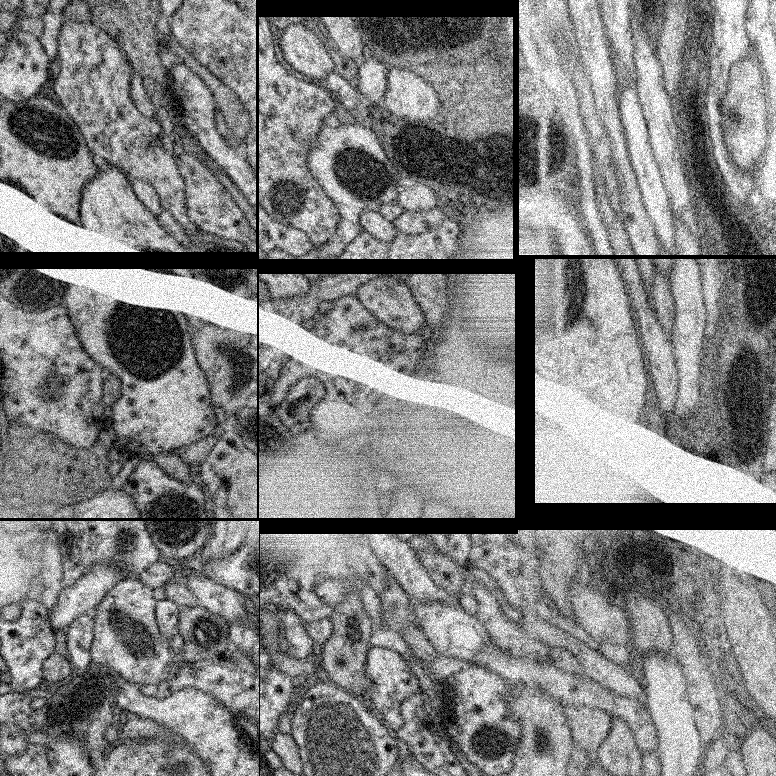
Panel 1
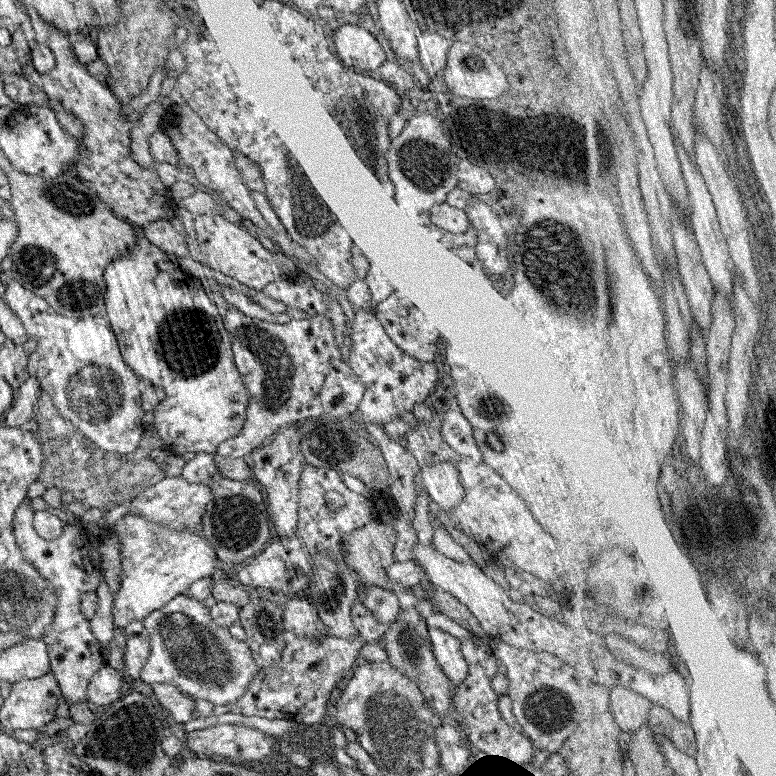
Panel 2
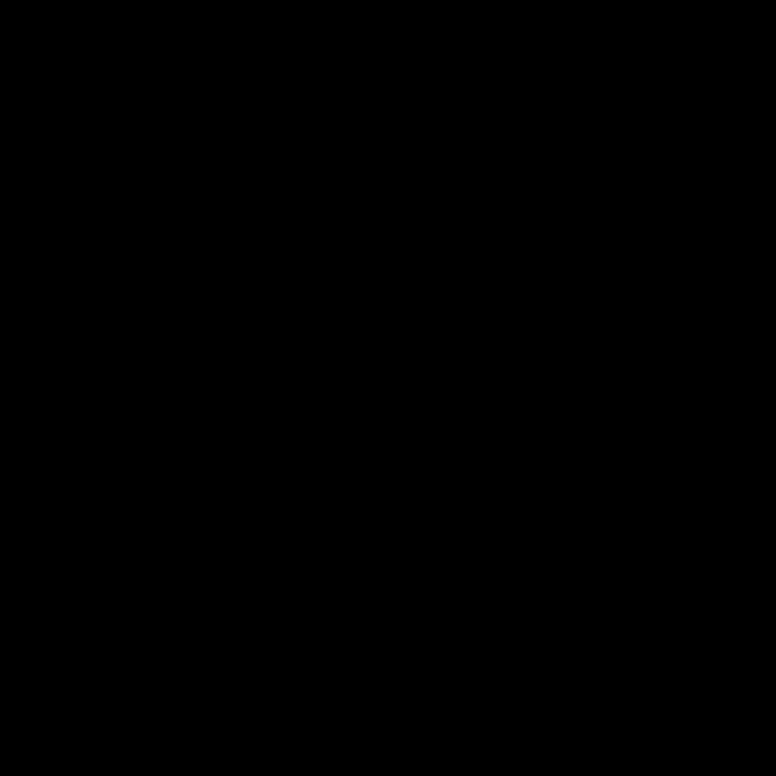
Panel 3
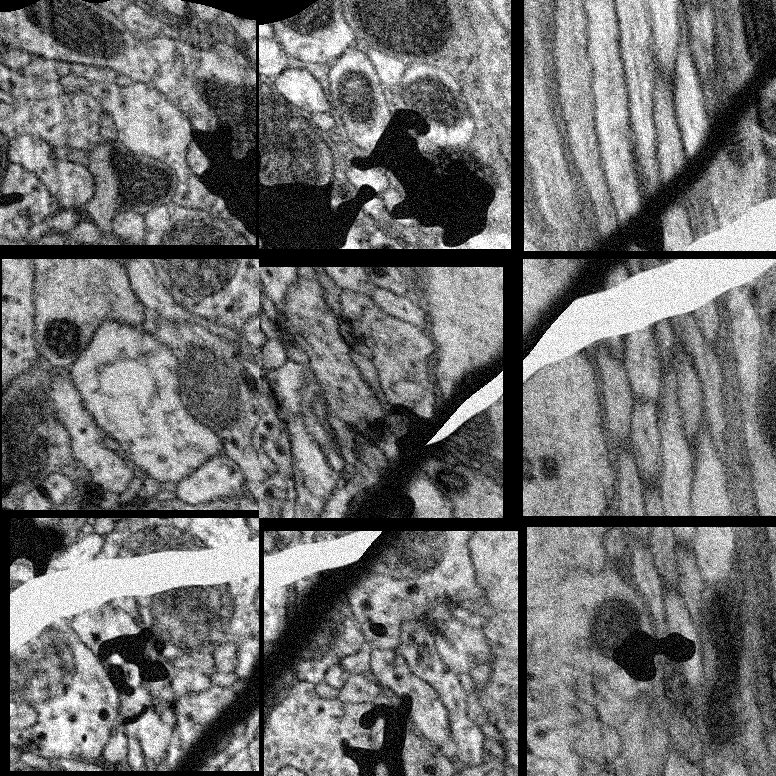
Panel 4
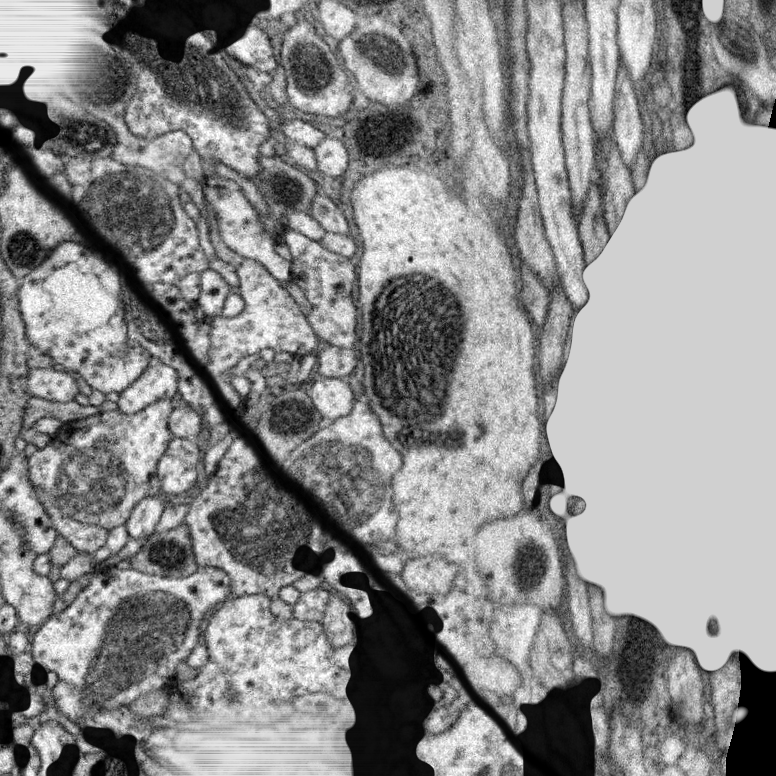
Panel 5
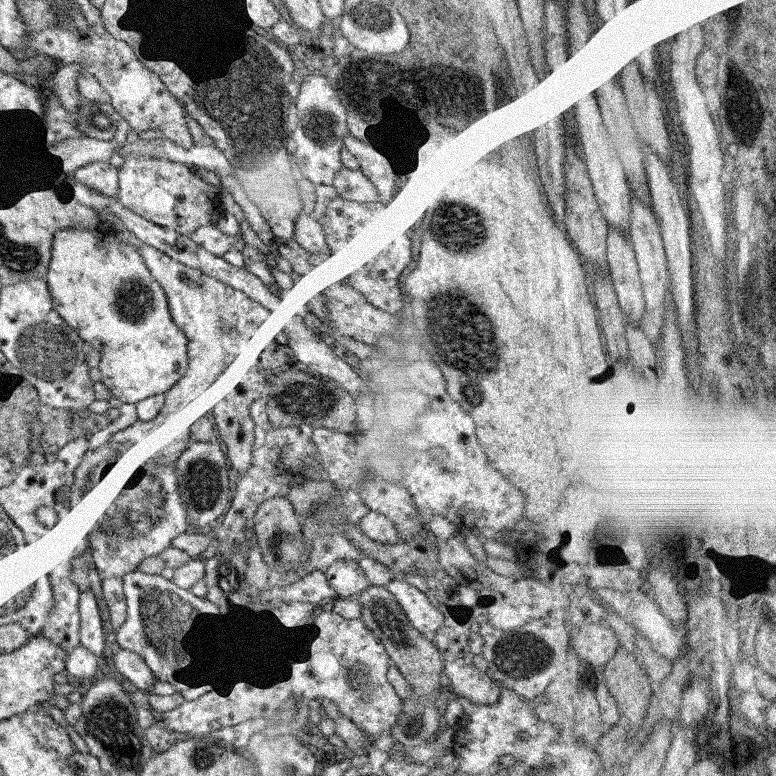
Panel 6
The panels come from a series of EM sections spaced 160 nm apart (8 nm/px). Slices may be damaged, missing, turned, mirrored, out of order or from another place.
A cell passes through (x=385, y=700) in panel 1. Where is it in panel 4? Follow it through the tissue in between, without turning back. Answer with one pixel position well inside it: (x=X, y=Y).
(x=429, y=714)

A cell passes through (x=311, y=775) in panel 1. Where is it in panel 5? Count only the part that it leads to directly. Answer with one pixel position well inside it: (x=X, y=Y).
(x=256, y=667)

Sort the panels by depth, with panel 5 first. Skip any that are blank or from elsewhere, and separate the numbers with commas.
5, 4, 6, 2, 1

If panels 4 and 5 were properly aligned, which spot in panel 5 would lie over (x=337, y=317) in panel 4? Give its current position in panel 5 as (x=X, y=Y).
(x=284, y=254)

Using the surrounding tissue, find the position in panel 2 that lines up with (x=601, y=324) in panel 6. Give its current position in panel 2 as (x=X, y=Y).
(x=670, y=365)

